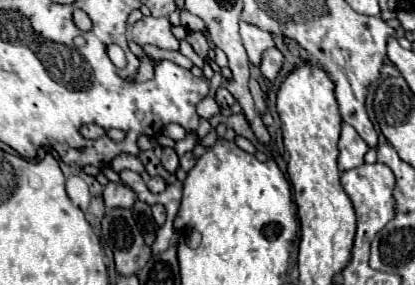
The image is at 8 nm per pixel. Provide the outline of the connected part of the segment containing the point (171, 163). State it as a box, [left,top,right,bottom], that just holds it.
[155,146,179,174]

